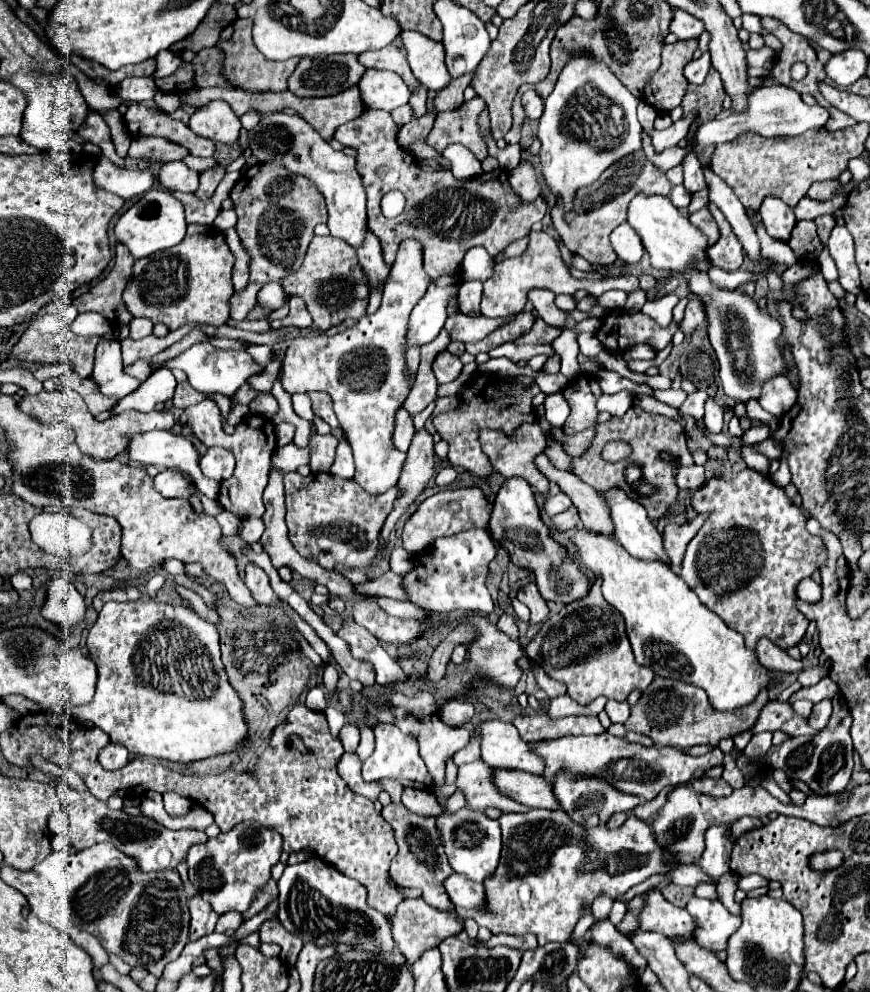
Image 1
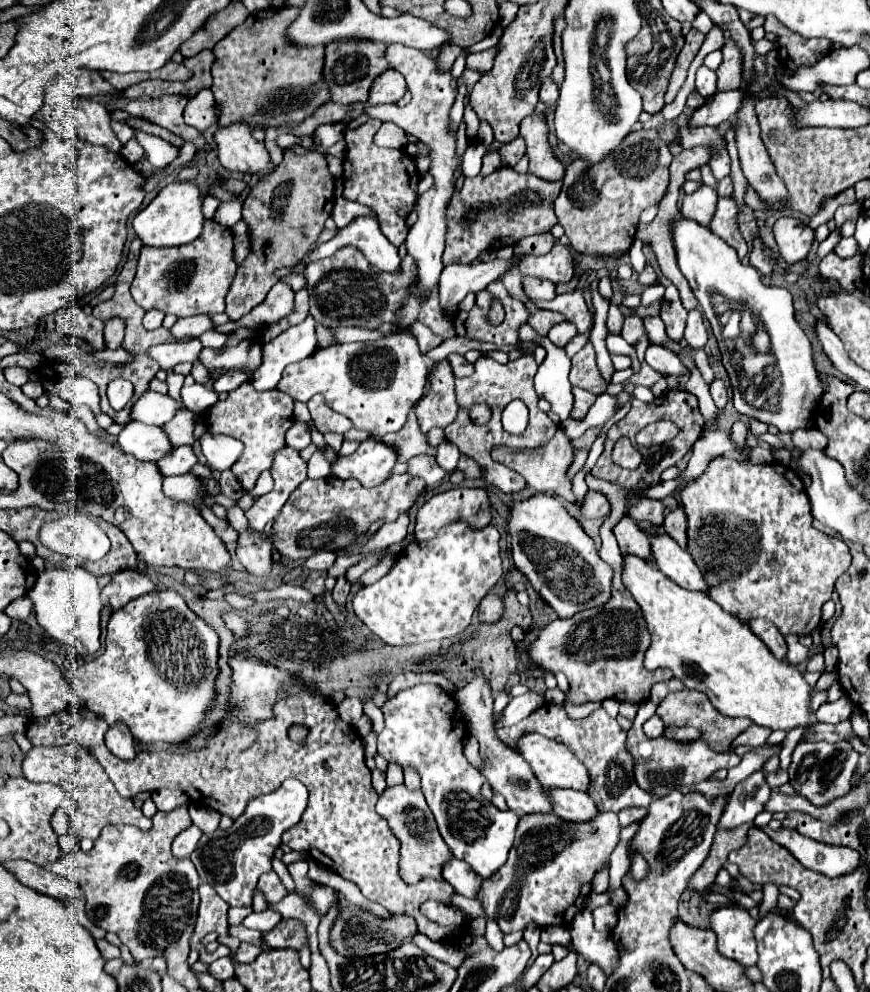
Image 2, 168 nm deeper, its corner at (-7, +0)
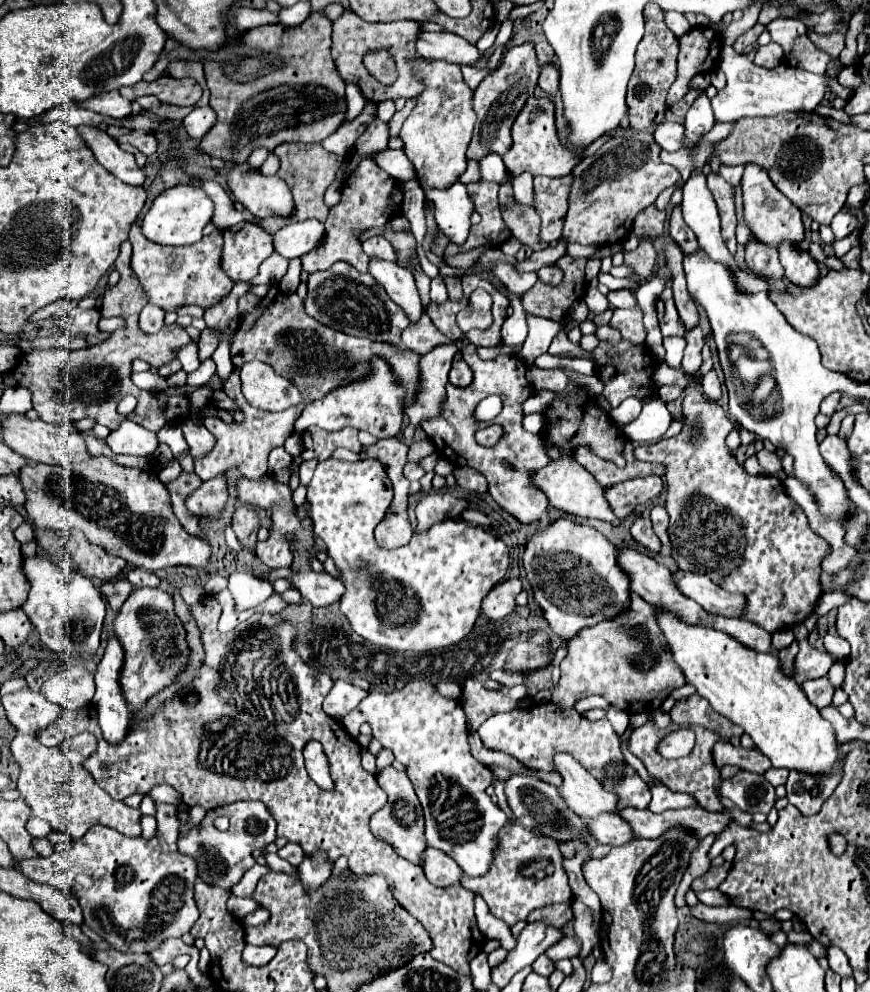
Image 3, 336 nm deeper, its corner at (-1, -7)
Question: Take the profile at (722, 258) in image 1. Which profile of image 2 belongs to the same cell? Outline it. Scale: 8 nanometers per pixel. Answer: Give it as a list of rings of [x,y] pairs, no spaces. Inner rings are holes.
[[[721,198],[717,214],[713,216],[713,232],[732,246],[740,260],[747,254],[747,244],[737,228],[737,202],[733,198]]]

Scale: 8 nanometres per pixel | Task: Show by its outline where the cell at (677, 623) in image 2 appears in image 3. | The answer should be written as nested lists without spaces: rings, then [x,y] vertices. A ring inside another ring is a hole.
[[[655,605],[653,609],[655,609],[657,625],[665,635],[671,657],[675,665],[679,665],[679,669],[683,671],[685,681],[693,685],[697,689],[697,695],[707,699],[709,705],[719,715],[743,727],[743,731],[753,739],[755,747],[771,759],[773,767],[797,769],[805,773],[827,773],[833,769],[835,761],[843,759],[843,755],[837,751],[837,739],[831,723],[819,715],[819,709],[811,705],[811,701],[807,699],[803,689],[795,683],[795,679],[783,673],[779,659],[773,653],[755,653],[755,649],[747,649],[745,645],[739,645],[735,637],[723,631],[715,631],[703,625],[687,625],[681,617],[671,613],[667,607]]]

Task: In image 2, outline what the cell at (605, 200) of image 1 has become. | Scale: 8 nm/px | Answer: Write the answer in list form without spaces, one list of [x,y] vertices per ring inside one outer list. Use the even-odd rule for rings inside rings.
[[[657,128],[629,132],[617,150],[601,162],[591,164],[581,158],[567,166],[563,190],[555,200],[555,214],[575,252],[587,256],[619,258],[619,252],[631,248],[639,216],[651,204],[657,204],[669,186],[669,164],[673,156],[659,138]]]

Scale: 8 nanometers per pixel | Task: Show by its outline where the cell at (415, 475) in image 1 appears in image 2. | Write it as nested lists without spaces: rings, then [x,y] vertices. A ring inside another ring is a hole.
[[[449,360],[435,362],[429,370],[429,386],[421,400],[415,406],[419,426],[425,432],[433,426],[445,428],[457,416],[457,398],[455,398],[455,376],[451,372]]]

